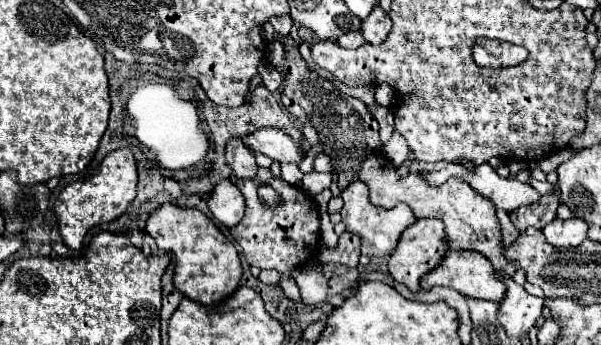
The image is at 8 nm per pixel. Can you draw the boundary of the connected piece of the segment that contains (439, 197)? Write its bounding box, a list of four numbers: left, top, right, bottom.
[359,154,509,270]

